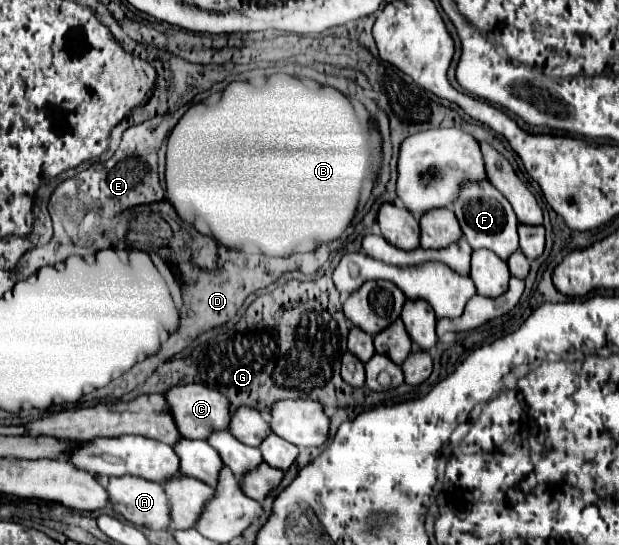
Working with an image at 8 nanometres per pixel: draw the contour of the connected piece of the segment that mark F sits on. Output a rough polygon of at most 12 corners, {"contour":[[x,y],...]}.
{"contour":[[491,182],[465,184],[453,212],[473,250],[507,260],[517,218]]}

